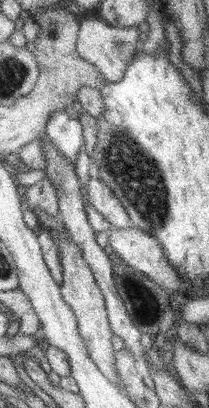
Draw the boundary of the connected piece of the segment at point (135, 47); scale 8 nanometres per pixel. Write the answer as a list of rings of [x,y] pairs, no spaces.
[[[100,18],[85,19],[79,24],[76,50],[85,61],[95,65],[107,82],[119,83],[123,79],[129,62],[137,55],[140,48],[141,41],[138,27],[114,27]]]

